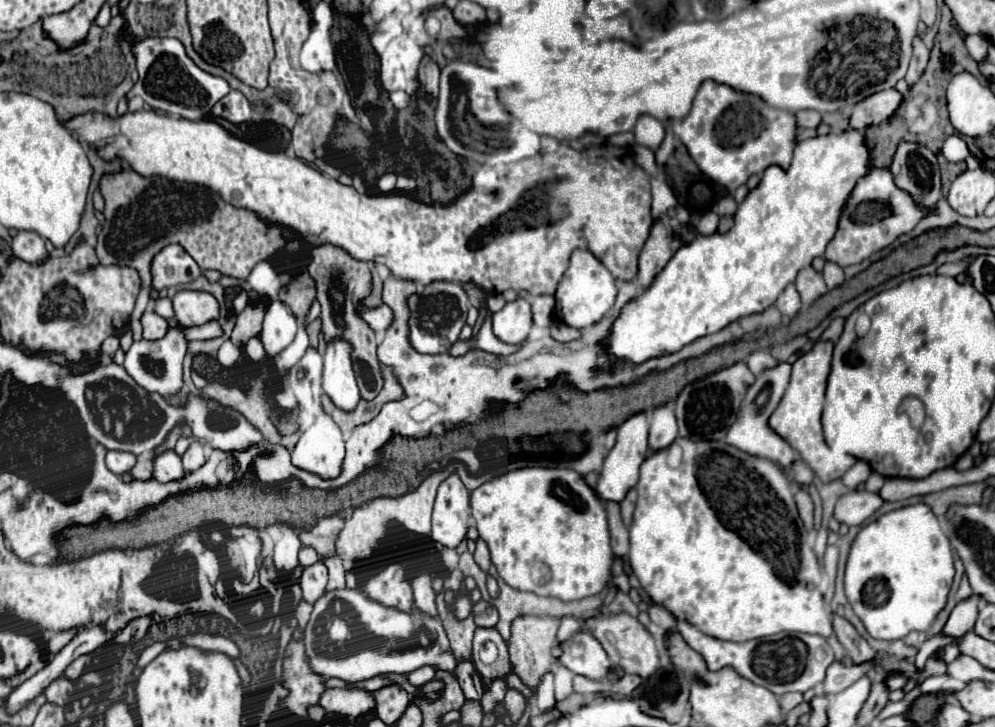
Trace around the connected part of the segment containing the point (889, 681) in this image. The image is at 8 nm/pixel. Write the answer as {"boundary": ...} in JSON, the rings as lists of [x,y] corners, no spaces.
{"boundary":[[[891,673],[887,679],[885,679],[885,685],[889,691],[895,691],[895,689],[903,689],[907,683],[907,675],[905,673]]]}

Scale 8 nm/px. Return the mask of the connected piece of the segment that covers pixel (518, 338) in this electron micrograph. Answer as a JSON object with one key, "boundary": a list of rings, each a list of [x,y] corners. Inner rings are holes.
{"boundary":[[[517,299],[507,303],[501,311],[493,313],[493,333],[497,339],[509,345],[519,345],[527,339],[531,331],[531,309],[527,299]]]}

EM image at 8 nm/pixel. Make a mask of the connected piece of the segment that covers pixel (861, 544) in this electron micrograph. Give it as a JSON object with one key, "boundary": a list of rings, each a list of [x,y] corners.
{"boundary":[[[917,503],[881,515],[855,537],[845,565],[845,595],[873,639],[903,639],[909,631],[927,631],[945,607],[955,575],[953,549],[929,505]]]}

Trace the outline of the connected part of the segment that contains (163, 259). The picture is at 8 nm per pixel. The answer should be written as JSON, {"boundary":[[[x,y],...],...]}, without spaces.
{"boundary":[[[167,245],[151,261],[151,289],[161,291],[173,285],[189,283],[195,281],[201,273],[201,267],[179,245]]]}

